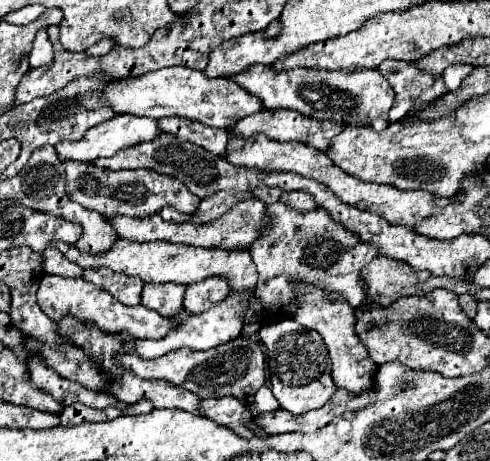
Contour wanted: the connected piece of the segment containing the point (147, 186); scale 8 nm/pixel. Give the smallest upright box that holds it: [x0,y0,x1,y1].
[62,161,200,219]

